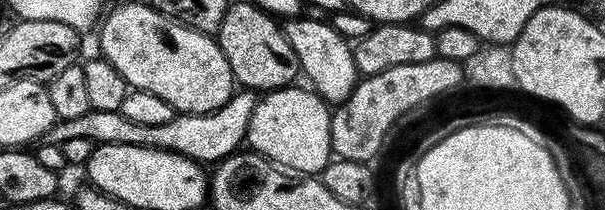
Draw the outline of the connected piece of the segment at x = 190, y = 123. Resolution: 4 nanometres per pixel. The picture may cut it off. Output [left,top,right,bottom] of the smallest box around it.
[46,91,257,163]

